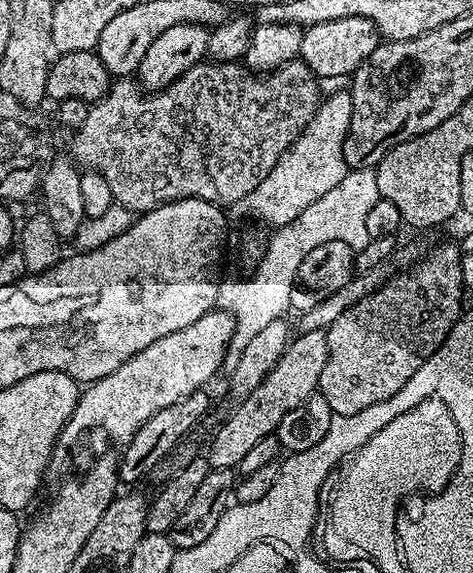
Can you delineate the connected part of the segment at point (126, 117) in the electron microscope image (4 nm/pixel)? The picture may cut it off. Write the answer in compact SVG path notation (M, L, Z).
M205 59L199 65L190 67L190 71L186 71L178 79L174 79L174 83L170 83L165 89L155 91L145 91L132 79L116 79L109 84L105 97L89 108L82 127L75 134L76 153L74 152L74 157L81 166L91 167L103 175L106 183L110 183L113 202L131 209L136 215L148 213L151 209L157 209L158 206L164 205L168 201L177 201L187 197L206 199L215 205L230 207L238 199L250 195L250 191L254 191L258 187L258 183L262 183L262 179L266 179L266 175L270 175L270 167L274 167L274 163L278 163L281 155L300 138L300 132L308 126L310 119L316 113L316 108L321 103L322 92L320 93L319 84L321 85L321 82L316 74L312 73L310 67L306 67L306 63L299 59L287 61L285 65L280 65L277 69L265 72L263 75L257 75L253 70L234 61Z

